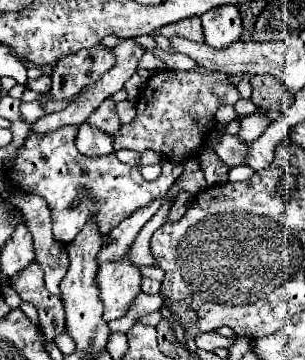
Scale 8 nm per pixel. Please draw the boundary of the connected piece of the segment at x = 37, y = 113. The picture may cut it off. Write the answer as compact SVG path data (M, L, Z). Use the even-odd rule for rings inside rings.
M43 93L43 99L41 101L33 101L33 103L25 103L21 101L19 105L19 111L21 111L21 119L27 121L27 123L35 123L37 119L41 119L45 113L43 113L43 103L49 99L49 93Z

